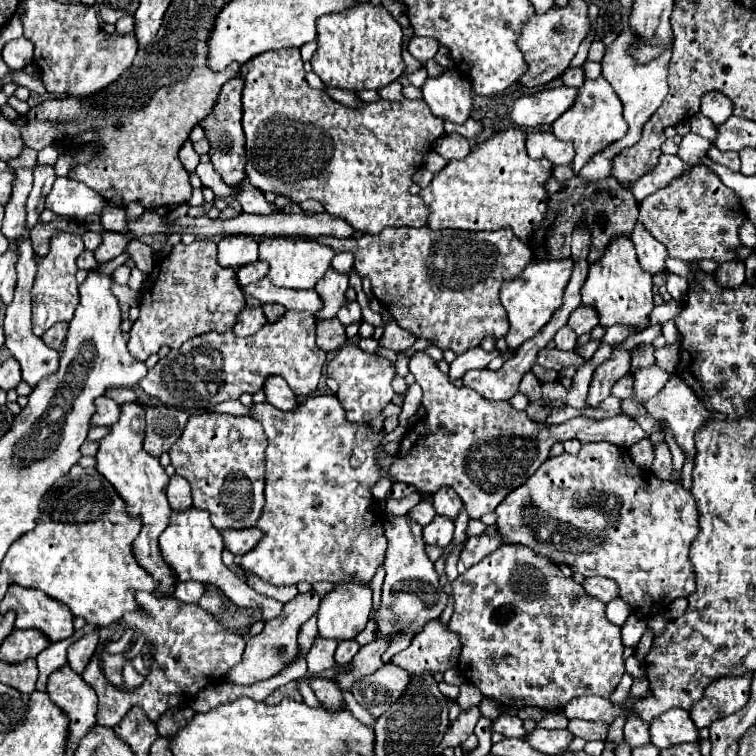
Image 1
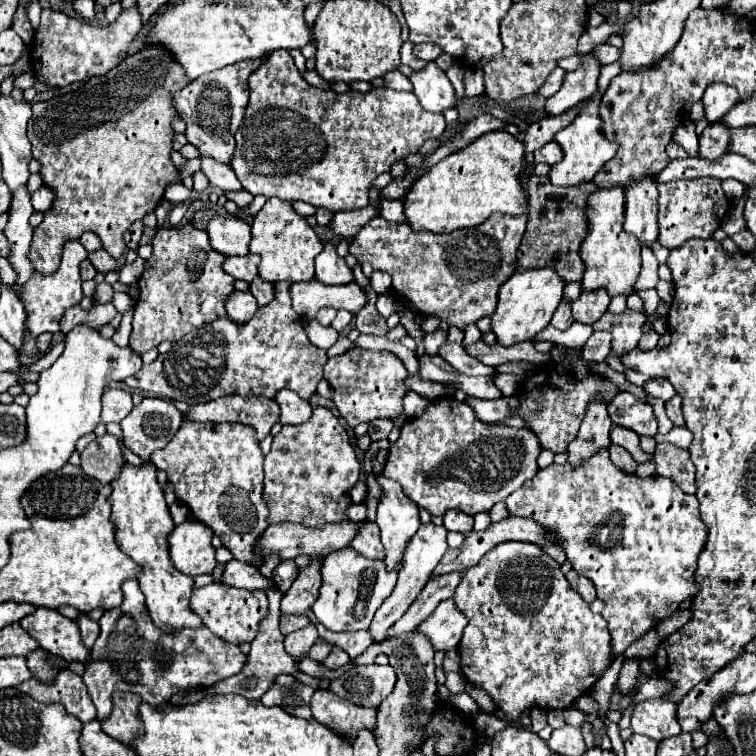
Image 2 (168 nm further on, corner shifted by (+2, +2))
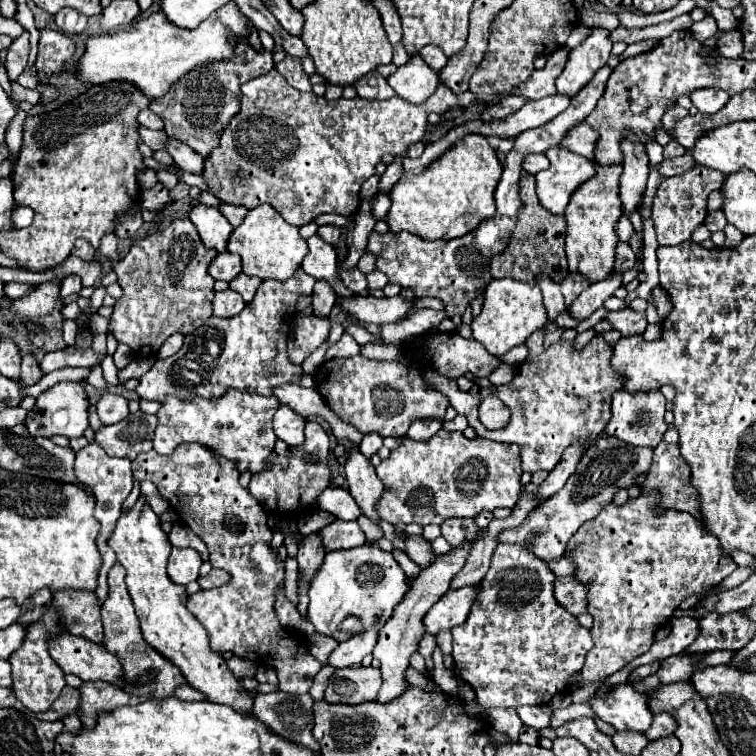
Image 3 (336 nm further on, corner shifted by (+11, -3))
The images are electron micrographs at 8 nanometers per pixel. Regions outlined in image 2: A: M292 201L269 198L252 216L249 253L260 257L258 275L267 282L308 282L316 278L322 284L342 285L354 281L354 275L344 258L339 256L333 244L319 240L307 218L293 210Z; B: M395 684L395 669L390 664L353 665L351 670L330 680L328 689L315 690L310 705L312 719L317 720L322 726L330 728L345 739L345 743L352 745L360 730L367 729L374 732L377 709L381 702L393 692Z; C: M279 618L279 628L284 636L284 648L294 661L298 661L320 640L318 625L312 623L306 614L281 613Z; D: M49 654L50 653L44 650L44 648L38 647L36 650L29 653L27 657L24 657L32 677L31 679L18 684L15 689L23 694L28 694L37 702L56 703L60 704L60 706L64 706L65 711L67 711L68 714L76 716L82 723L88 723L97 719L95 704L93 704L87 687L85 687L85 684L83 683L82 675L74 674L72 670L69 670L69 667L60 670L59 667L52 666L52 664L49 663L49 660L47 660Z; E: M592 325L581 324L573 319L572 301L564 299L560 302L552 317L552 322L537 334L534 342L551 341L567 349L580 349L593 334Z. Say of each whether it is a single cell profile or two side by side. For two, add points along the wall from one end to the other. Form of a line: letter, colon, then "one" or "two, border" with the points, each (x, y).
A: two, border (324, 243), (322, 249), (314, 257), (314, 277)
B: two, border (327, 689), (357, 705), (374, 707), (376, 709)
C: two, border (311, 623), (296, 628), (284, 637)
D: two, border (60, 670), (57, 677), (49, 684), (43, 684), (34, 677), (31, 677)
E: two, border (575, 322), (565, 329), (560, 329), (550, 324)

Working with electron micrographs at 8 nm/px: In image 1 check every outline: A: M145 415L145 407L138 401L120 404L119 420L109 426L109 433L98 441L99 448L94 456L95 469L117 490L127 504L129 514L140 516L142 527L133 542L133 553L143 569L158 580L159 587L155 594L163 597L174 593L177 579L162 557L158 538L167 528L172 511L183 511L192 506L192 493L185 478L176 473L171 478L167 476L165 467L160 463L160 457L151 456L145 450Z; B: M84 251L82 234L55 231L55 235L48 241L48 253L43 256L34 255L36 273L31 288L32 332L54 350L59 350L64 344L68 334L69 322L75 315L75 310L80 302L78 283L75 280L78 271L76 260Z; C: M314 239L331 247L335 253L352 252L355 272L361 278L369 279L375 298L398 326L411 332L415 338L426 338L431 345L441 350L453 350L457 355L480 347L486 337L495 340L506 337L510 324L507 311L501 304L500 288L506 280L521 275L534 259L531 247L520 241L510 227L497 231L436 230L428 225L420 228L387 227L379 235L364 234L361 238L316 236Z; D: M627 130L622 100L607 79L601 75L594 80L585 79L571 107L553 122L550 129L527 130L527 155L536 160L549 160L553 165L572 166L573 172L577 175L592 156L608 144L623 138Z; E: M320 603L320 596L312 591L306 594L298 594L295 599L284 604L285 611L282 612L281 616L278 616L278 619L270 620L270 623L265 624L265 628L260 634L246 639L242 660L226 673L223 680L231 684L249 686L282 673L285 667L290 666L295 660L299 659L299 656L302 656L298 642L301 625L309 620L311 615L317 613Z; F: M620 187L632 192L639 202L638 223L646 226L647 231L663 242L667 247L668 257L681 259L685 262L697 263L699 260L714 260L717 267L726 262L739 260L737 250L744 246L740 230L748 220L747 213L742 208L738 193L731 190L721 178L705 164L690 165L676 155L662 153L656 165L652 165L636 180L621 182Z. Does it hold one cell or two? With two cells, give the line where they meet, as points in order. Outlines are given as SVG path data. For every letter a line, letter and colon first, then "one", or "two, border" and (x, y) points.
A: two, border (170, 478), (167, 482), (165, 493), (172, 510)
B: two, border (68, 323), (66, 321), (54, 323), (40, 337)
C: one
D: two, border (550, 129), (559, 139), (569, 140), (573, 144), (574, 155), (571, 165)
E: one
F: two, border (692, 166), (682, 171), (657, 191), (645, 196), (639, 202)

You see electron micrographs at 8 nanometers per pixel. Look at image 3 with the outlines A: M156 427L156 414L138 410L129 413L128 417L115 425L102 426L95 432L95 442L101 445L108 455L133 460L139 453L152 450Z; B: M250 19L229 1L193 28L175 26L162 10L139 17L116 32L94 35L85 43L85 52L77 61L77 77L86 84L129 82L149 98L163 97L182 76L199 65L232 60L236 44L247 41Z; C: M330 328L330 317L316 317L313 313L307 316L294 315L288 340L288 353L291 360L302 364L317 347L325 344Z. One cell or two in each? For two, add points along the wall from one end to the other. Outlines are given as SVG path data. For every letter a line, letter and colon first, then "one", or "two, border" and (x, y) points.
A: one
B: one
C: one

